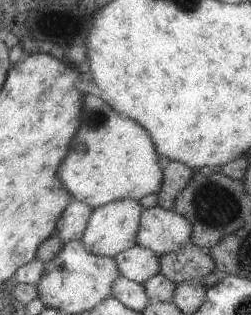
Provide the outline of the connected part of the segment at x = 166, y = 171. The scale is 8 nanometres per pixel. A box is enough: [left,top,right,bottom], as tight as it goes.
[155,155,192,210]

